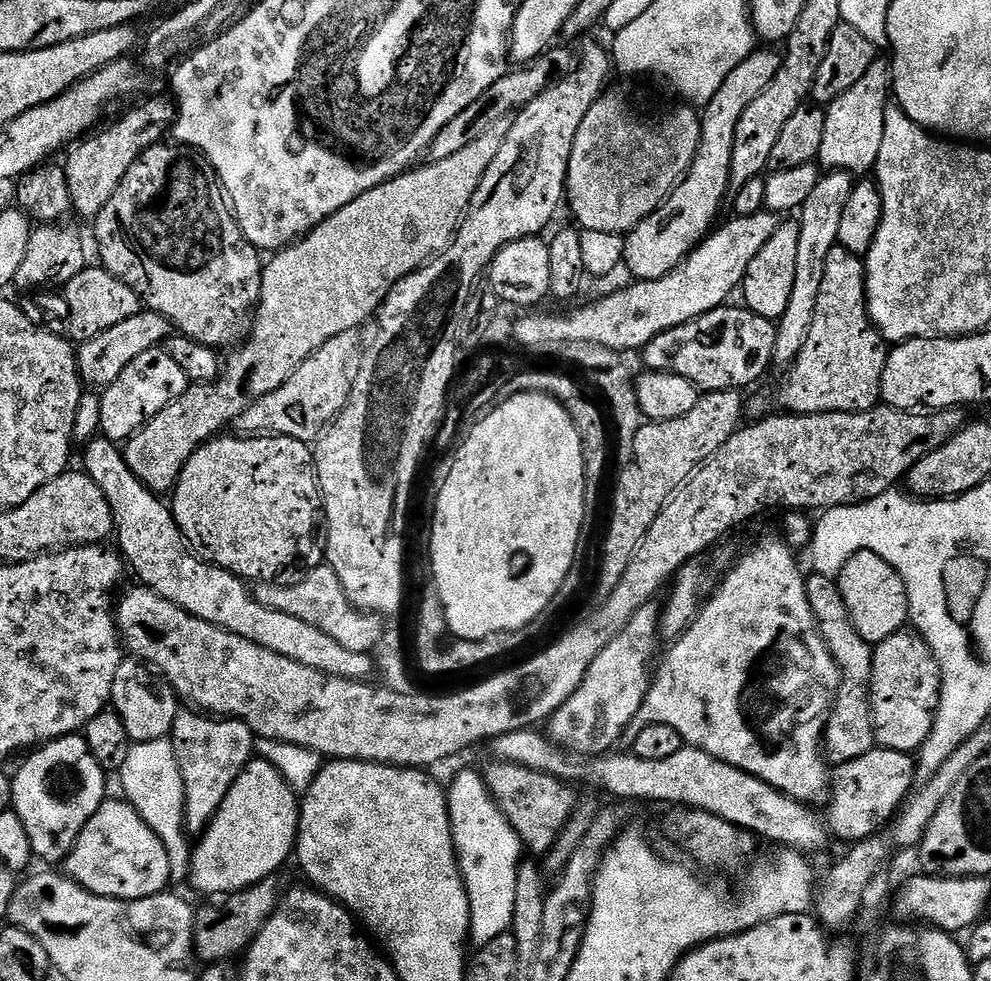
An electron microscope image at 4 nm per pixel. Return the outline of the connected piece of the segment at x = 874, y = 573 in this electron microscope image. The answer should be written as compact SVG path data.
M870 550L854 554L841 570L838 583L842 590L842 602L846 602L846 610L850 610L850 622L867 644L880 644L909 623L906 586L894 566L878 558L878 554Z

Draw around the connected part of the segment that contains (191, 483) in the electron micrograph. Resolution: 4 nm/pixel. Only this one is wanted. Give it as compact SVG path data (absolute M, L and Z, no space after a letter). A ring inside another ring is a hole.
M236 434L228 435L209 440L184 463L170 496L174 518L200 559L232 572L245 582L289 585L310 570L321 567L326 560L321 533L320 536L316 533L316 523L322 520L322 497L313 449L305 441L289 436L252 434L241 438Z

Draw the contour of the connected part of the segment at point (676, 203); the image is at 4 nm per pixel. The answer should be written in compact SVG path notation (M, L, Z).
M754 50L741 64L734 66L734 70L730 70L730 78L722 82L718 94L714 94L714 98L703 105L700 145L688 175L676 185L676 189L658 210L651 212L637 228L627 233L623 267L628 268L632 278L657 280L670 274L670 270L678 267L704 241L705 236L713 231L720 203L724 196L726 200L729 195L728 179L738 118L742 118L742 110L746 110L746 106L750 106L750 102L754 102L754 98L758 98L758 94L762 94L762 90L766 90L770 82L774 82L780 69L782 56L779 51L760 51Z

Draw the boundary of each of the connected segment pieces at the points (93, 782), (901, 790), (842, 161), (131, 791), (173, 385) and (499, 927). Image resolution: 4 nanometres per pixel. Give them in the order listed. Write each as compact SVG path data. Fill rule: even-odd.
M80 734L50 740L32 754L12 776L12 808L15 819L20 820L22 826L26 826L26 834L30 834L32 856L45 860L48 863L45 865L56 866L59 860L60 863L67 861L86 822L94 818L98 806L106 799L106 774L102 766L94 762L94 754L90 754L90 746L86 746Z
M879 746L871 748L862 754L862 758L835 765L830 776L830 795L826 800L828 813L823 813L823 822L835 839L837 836L847 842L868 840L895 817L915 784L916 762L909 753Z
M877 58L859 82L854 82L846 94L827 105L824 113L826 130L822 130L822 150L818 157L821 169L853 174L868 174L875 169L878 150L882 150L882 130L886 130L886 110L890 106L891 90L892 69L889 61Z
M171 739L154 742L133 743L130 754L126 754L126 763L118 773L118 780L124 787L123 799L138 810L142 822L158 834L158 842L166 846L166 858L170 858L170 874L172 884L178 886L189 879L192 871L192 849L188 844L190 833L184 826L184 807L186 794L182 786L182 770L178 766L178 758L174 754Z
M151 348L146 354L138 354L113 384L103 389L100 396L102 418L100 432L108 440L127 442L158 413L166 410L170 402L174 402L190 386L186 374L182 374L182 366L170 358L170 354L163 348Z
M479 771L458 773L446 791L456 857L460 859L460 873L470 898L470 940L479 946L511 929L516 870L522 863L522 845L517 832L494 802Z

